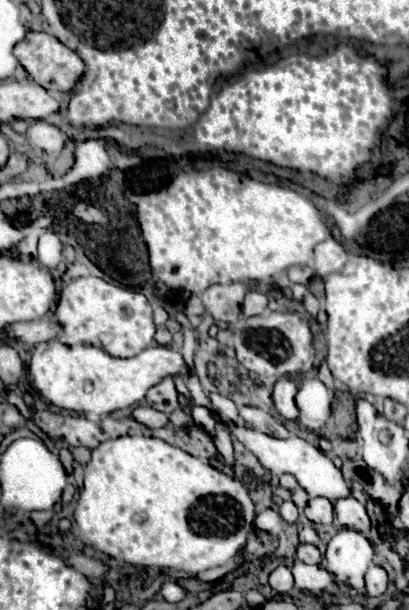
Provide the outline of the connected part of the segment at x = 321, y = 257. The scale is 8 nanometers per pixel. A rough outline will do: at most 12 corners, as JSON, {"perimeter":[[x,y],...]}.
{"perimeter":[[334,237],[314,249],[320,277],[340,271],[348,253]]}

